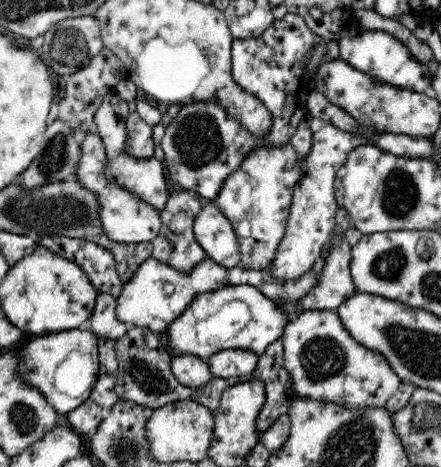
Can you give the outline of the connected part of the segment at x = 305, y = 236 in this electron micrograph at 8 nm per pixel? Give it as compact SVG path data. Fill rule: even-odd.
M317 123L313 131L313 147L310 154L304 157L302 177L297 182L293 193L292 204L282 236L272 260L268 262L268 271L278 283L298 280L303 277L318 259L324 261L324 266L316 278L316 284L308 288L308 292L298 300L279 300L272 298L276 307L286 315L288 322L293 314L307 310L336 311L345 300L354 296L354 281L350 274L351 246L344 232L335 230L335 212L338 208L335 194L335 176L341 173L343 164L348 161L349 153L358 145L366 145L368 139L354 136L334 126L332 123Z

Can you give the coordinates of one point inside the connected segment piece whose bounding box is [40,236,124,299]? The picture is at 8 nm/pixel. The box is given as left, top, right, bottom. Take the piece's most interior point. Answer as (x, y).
(96, 261)

